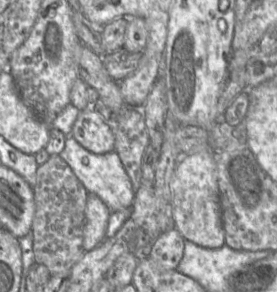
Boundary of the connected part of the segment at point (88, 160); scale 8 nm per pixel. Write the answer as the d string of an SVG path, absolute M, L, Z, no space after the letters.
M72 135L66 136L64 149L59 155L70 166L86 190L99 196L111 210L106 229L106 238L111 238L131 215L131 205L135 195L131 180L116 151L95 154L81 146Z

